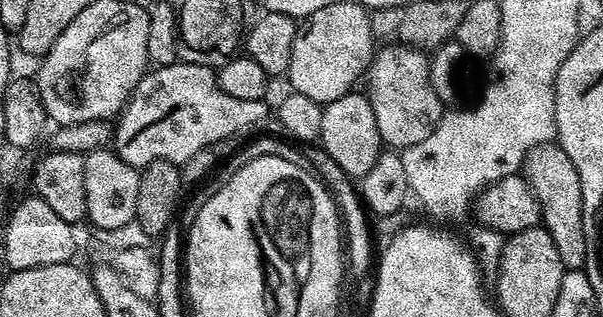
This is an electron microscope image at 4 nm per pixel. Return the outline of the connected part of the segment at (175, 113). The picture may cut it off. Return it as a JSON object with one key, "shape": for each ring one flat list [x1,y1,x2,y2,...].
{"shape":[[184,61,157,67,142,77,129,102,120,112,116,120,118,123,115,123,115,150,119,158,127,161,127,165,138,169,146,167,156,159,180,165,195,157,199,149,207,149,213,143,223,141,232,135,240,136,241,131,263,122,268,115,270,118,271,107,267,104,265,99,242,101,240,97,231,97,228,93,223,93,214,68]]}

